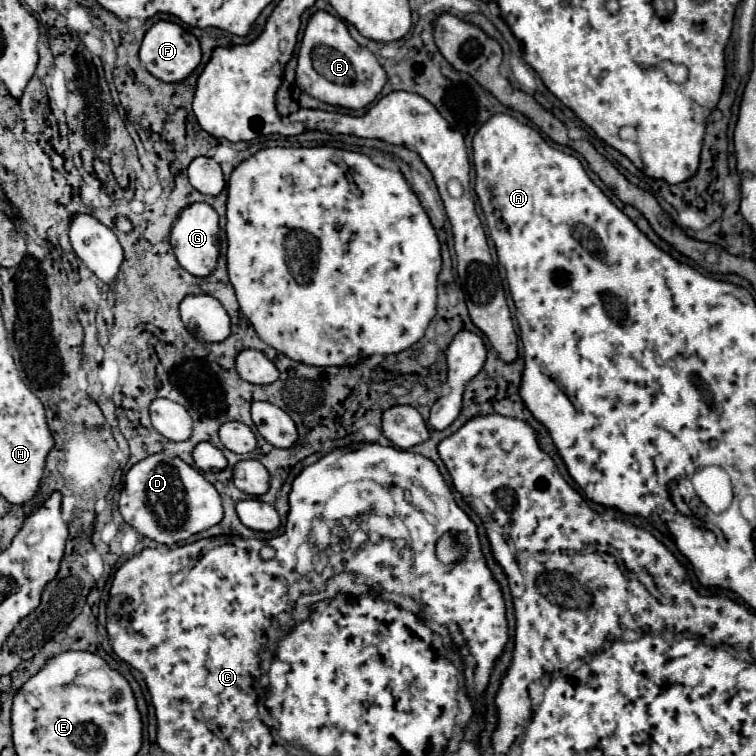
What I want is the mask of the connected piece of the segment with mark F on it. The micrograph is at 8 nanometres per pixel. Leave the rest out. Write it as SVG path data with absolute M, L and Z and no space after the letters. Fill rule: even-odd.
M157 22L153 24L145 38L143 38L143 44L141 44L141 62L143 66L159 80L163 82L181 82L185 80L199 64L201 64L201 48L199 48L199 40L183 30L179 24L173 24L173 22Z

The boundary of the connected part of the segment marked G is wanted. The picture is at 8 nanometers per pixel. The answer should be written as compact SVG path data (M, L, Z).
M195 202L191 206L187 206L179 218L175 220L175 226L171 230L171 246L175 250L175 256L179 260L179 264L193 276L197 278L207 278L215 266L217 266L217 258L221 252L221 242L219 242L219 216L213 210L213 206L203 204L203 202Z

